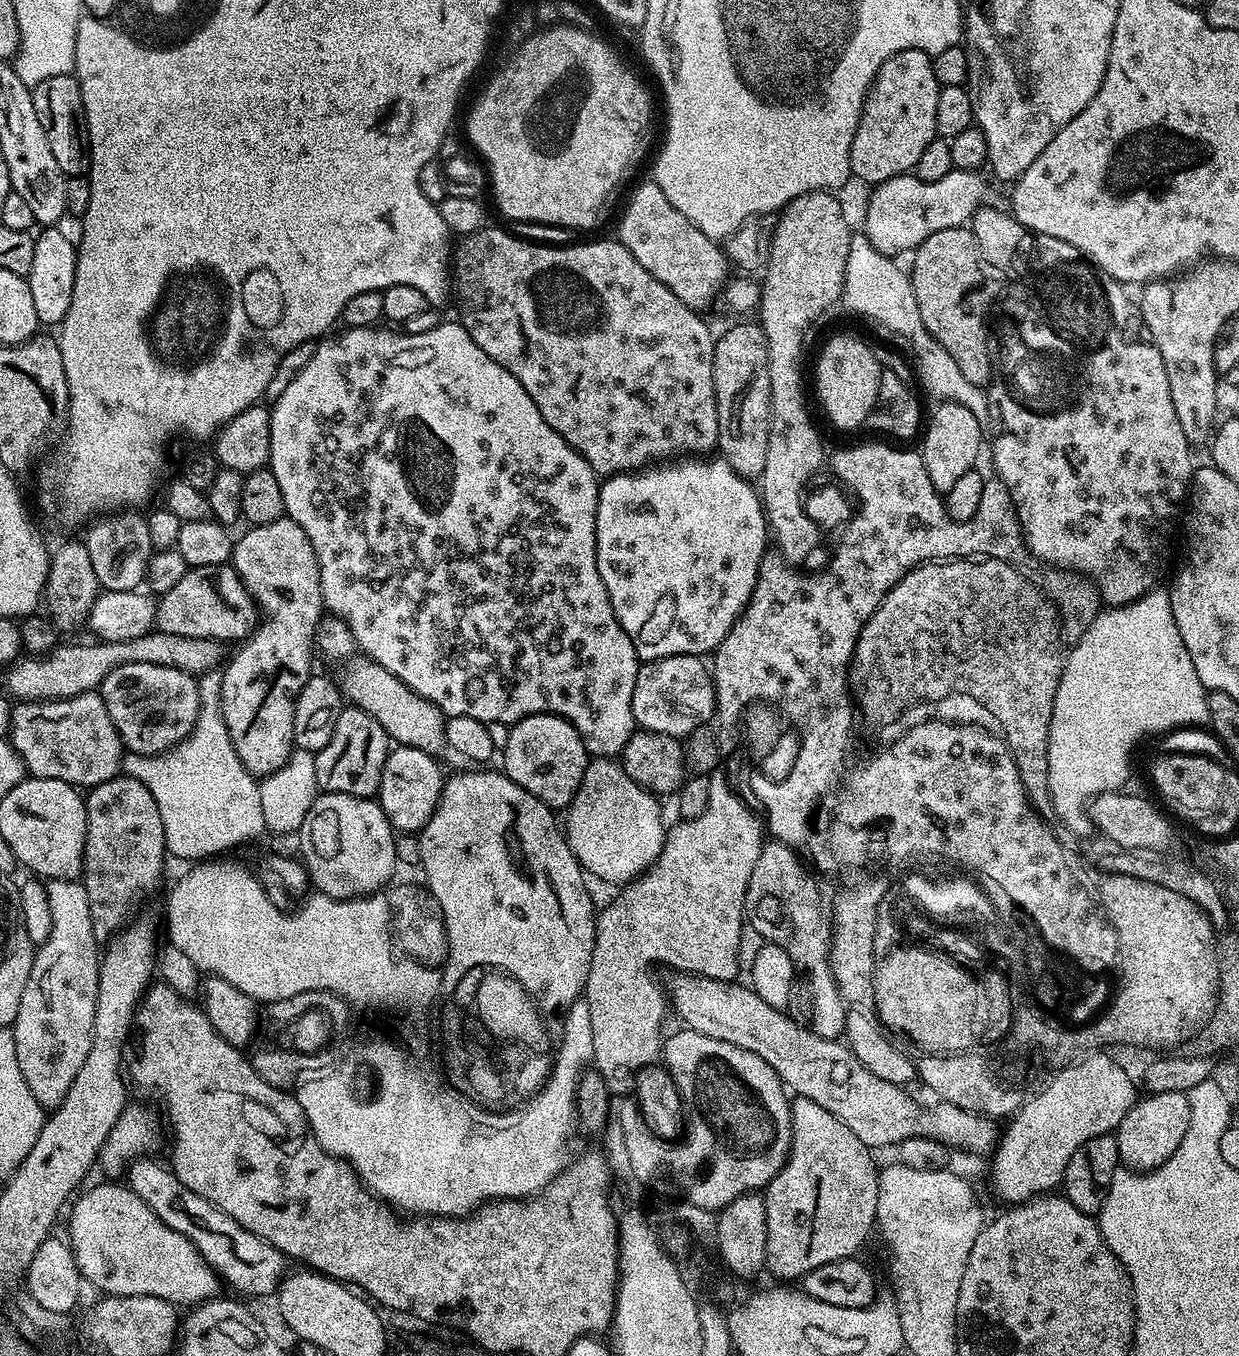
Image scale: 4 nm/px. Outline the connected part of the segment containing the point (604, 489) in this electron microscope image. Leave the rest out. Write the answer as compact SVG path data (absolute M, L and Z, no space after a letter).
M676 458L671 462L665 463L663 466L649 466L643 470L637 470L631 474L621 474L618 476L609 476L600 484L600 493L598 494L598 506L596 507L596 561L598 562L598 574L602 574L602 582L606 586L606 594L610 594L610 602L612 603L612 609L616 615L617 622L622 626L622 630L629 636L634 642L636 647L636 654L640 657L641 661L647 662L649 660L661 660L662 658L670 658L671 656L699 656L703 657L704 652L707 654L715 653L719 648L722 641L730 634L730 630L736 625L736 620L740 617L741 612L747 608L750 598L752 597L752 591L756 585L756 579L758 578L758 570L760 569L760 563L764 557L766 551L766 545L770 540L770 529L766 523L766 517L764 515L764 506L762 503L762 496L759 491L749 481L742 479L731 466L724 461L723 458L715 458L716 460L708 460L712 458Z

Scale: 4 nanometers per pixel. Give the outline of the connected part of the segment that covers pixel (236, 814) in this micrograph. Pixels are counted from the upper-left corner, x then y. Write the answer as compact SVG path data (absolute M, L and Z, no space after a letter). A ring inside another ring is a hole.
M197 723L187 740L155 757L156 772L140 773L139 756L129 755L122 764L127 775L138 777L154 794L158 814L162 814L165 849L180 860L192 860L188 862L219 857L227 848L236 848L265 831L257 777L242 766L226 726L204 723Z

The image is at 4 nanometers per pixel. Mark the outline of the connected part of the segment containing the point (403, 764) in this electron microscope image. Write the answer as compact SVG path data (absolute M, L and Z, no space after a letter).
M405 744L393 747L389 751L386 762L382 766L382 782L378 793L378 803L397 833L418 834L426 826L426 822L430 822L430 818L440 801L446 779L445 773L440 773L440 764L436 760L439 759L433 753L423 752Z

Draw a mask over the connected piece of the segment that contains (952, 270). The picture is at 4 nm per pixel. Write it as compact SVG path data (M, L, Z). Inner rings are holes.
M971 227L947 228L938 230L938 234L930 234L930 238L914 249L912 258L910 277L926 330L946 348L967 381L987 385L987 380L992 376L992 360L988 357L988 328L984 325L983 310L972 308L968 301L968 295L983 282L985 272L981 261L974 258Z

